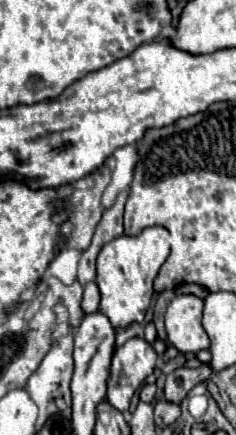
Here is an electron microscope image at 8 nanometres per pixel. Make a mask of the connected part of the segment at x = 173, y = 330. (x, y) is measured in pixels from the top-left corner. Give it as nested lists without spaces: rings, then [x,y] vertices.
[[[175,296],[165,312],[167,340],[183,354],[197,354],[209,348],[207,332],[203,332],[199,316],[203,314],[203,300],[197,296]]]

